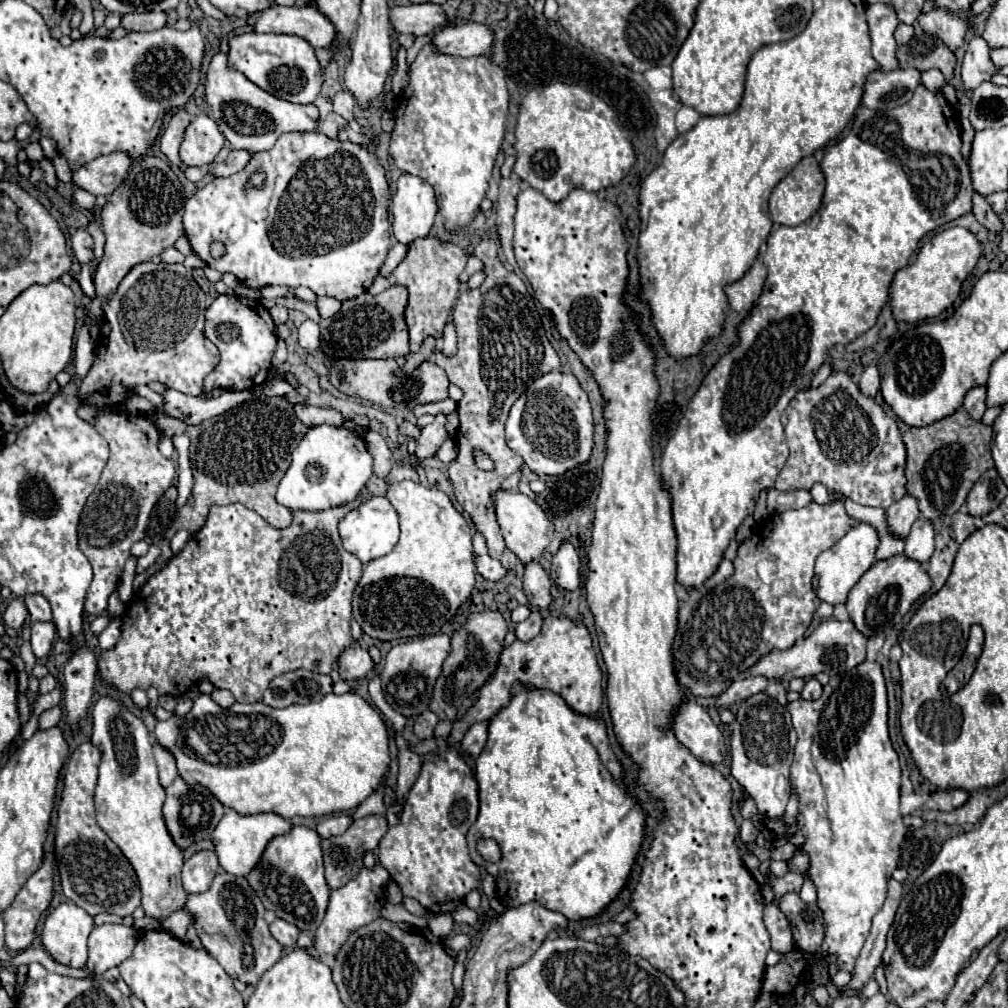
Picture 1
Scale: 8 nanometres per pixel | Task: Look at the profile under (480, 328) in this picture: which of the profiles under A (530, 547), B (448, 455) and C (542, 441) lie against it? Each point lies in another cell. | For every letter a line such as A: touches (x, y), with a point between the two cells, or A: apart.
A: touches (498, 521)
B: touches (456, 448)
C: touches (510, 409)

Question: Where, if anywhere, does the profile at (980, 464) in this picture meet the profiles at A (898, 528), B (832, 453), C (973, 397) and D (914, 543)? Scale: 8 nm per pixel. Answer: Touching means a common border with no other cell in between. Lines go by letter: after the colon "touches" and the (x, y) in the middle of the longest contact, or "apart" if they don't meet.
A: touches (917, 502)
B: touches (905, 463)
C: touches (969, 414)
D: touches (927, 518)

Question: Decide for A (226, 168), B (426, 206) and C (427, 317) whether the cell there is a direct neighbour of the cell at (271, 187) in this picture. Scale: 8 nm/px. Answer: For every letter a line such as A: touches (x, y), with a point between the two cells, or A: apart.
A: touches (238, 171)
B: touches (390, 203)
C: touches (372, 282)

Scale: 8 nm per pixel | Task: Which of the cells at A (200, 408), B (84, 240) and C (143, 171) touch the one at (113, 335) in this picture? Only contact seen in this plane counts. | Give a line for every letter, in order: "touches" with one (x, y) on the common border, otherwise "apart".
A: touches (183, 392)
B: apart
C: touches (115, 290)

